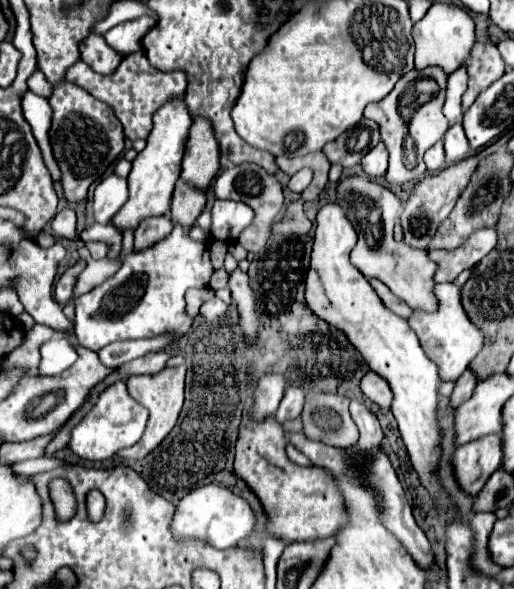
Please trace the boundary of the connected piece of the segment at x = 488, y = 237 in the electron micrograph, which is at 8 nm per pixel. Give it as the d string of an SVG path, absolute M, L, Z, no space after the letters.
M496 226L492 228L478 228L470 234L470 238L456 250L428 250L430 258L438 264L436 282L452 282L456 276L466 270L476 266L498 242L498 232Z

